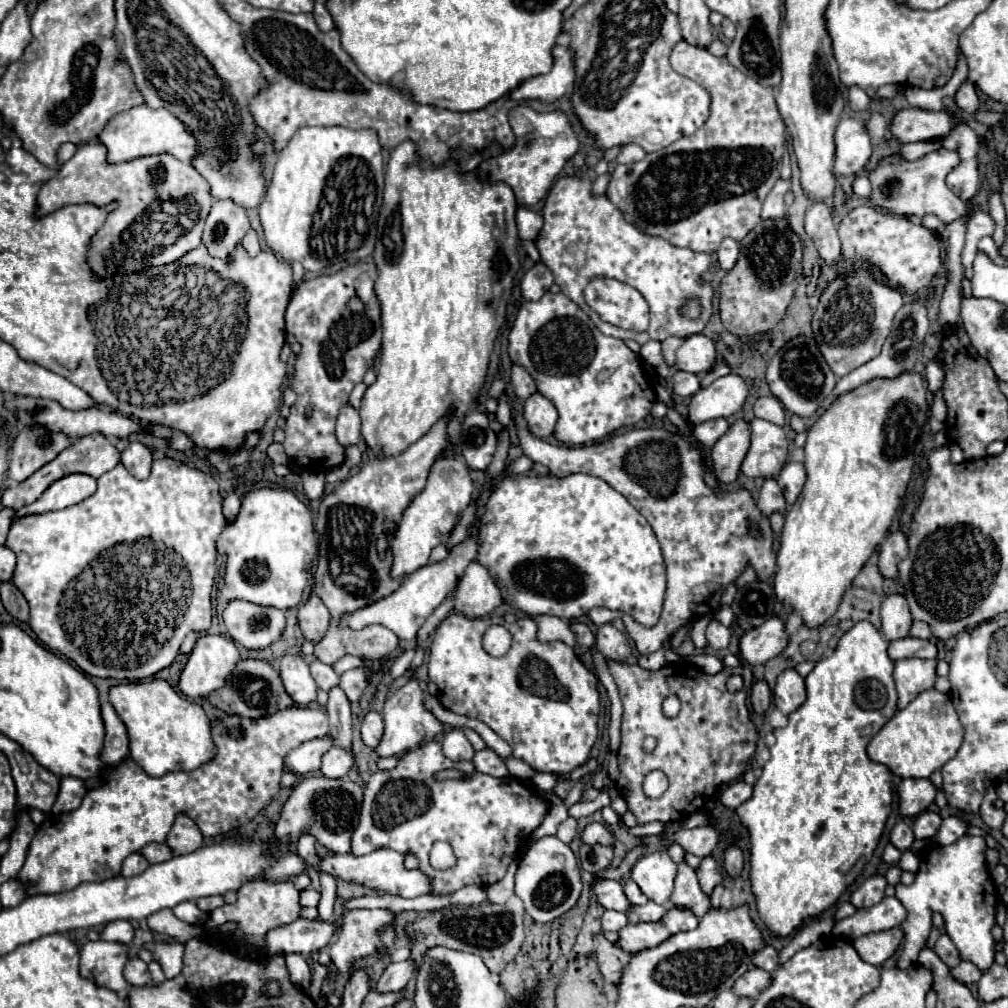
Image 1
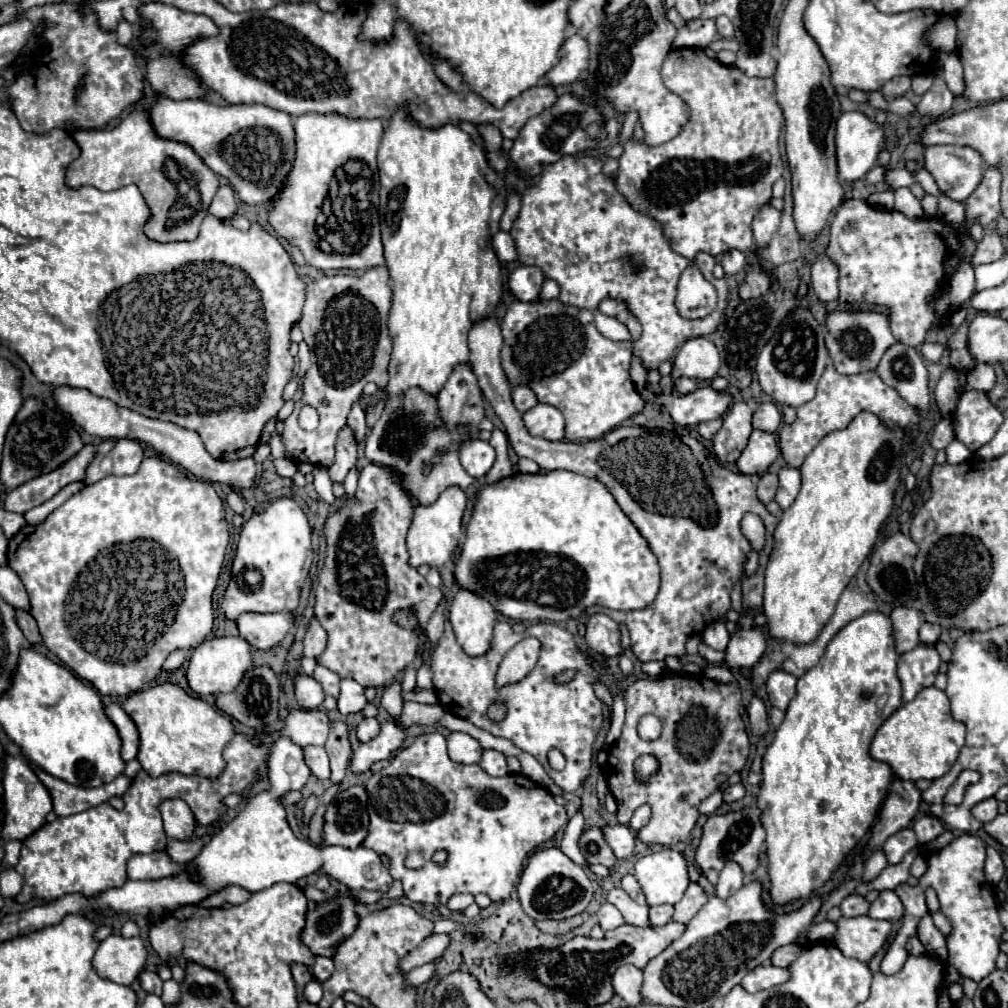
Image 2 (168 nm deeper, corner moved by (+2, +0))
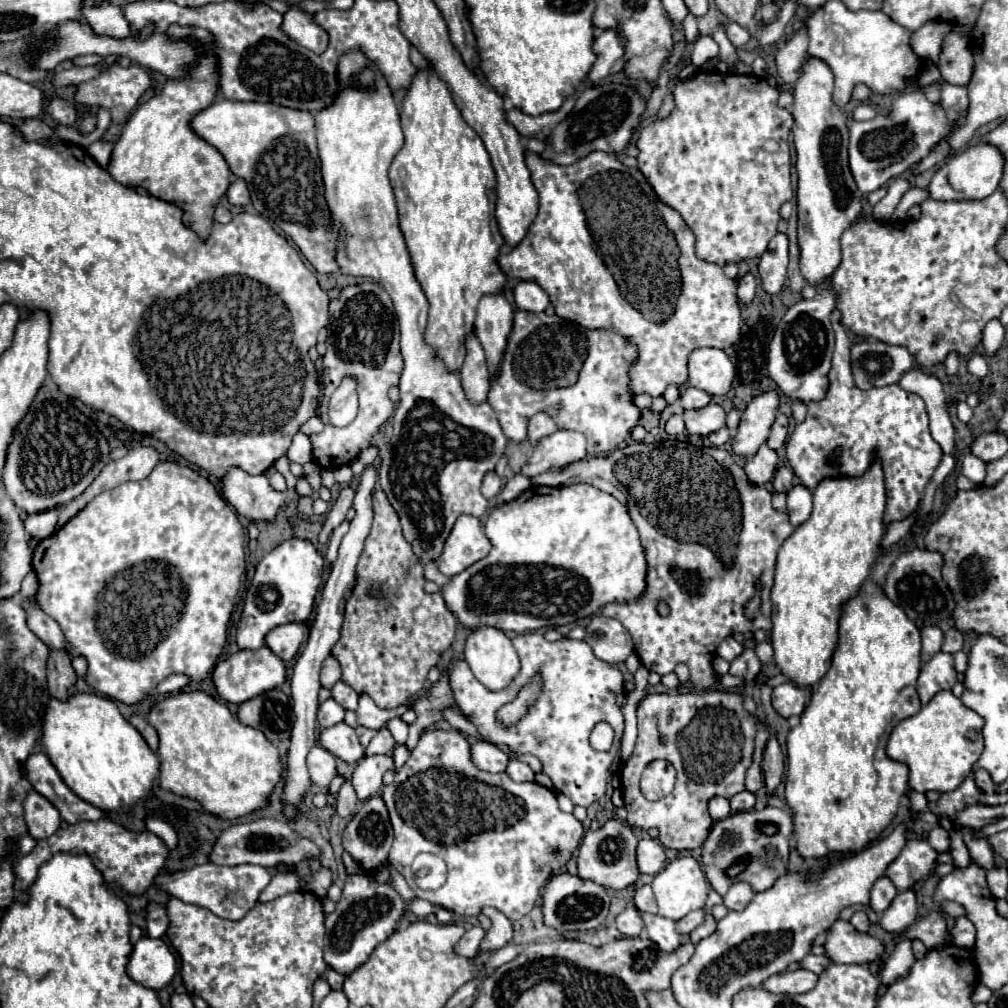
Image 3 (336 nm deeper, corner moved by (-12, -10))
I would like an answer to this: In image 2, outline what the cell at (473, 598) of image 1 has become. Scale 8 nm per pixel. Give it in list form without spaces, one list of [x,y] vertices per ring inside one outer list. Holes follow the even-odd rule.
[[[465,589],[457,591],[449,607],[449,621],[457,643],[469,657],[481,657],[491,649],[497,613],[485,599]]]

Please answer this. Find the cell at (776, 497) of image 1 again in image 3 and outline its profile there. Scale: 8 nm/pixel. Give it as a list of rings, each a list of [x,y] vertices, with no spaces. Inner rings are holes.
[[[779,467],[773,479],[775,493],[789,493],[793,487],[793,471],[791,467]]]

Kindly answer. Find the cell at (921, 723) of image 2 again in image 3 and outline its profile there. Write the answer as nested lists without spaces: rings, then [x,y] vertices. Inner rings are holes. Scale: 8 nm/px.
[[[939,691],[939,695],[935,695],[917,715],[903,719],[903,723],[895,727],[887,743],[887,757],[893,761],[901,761],[909,767],[909,787],[911,789],[921,791],[921,793],[931,791],[931,789],[941,791],[941,793],[953,791],[965,781],[965,777],[971,773],[973,763],[979,759],[983,751],[981,729],[983,729],[983,719],[975,711],[967,709],[951,691]]]

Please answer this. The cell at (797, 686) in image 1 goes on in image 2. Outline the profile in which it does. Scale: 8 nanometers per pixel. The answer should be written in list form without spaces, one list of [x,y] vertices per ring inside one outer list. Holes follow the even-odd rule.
[[[781,669],[773,671],[767,679],[767,695],[769,695],[769,701],[779,707],[781,711],[787,709],[789,701],[795,697],[795,685],[797,685],[797,677],[791,675],[791,673],[785,673]]]

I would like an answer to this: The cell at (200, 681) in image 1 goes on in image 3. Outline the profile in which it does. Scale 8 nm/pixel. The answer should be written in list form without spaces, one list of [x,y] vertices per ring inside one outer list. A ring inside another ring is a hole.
[[[265,645],[261,649],[241,649],[231,657],[227,657],[225,661],[219,661],[213,669],[213,683],[215,683],[217,695],[227,703],[237,703],[237,705],[253,699],[255,695],[261,695],[263,691],[283,685],[283,681],[285,681],[285,665]]]

